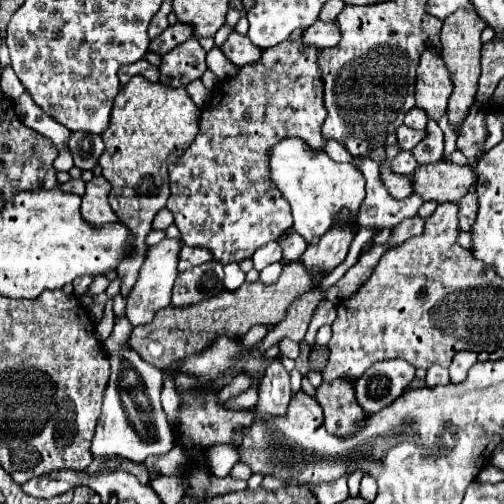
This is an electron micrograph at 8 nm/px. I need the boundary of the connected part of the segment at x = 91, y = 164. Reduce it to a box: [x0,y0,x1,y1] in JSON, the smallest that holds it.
[70,131,104,169]

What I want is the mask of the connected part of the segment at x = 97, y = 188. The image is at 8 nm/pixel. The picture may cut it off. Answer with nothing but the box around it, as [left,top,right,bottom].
[82,175,118,227]

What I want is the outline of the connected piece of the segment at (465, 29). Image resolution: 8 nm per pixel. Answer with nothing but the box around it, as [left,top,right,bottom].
[440,11,486,135]

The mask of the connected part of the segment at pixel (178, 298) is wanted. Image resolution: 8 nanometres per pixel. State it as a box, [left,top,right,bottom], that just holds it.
[172,263,224,305]

